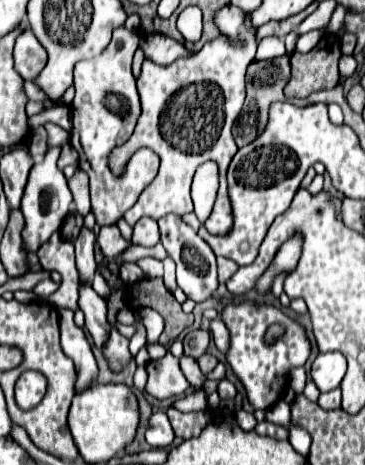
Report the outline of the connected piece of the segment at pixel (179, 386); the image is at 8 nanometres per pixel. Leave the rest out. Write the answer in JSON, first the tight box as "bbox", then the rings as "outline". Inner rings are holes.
{"bbox":[147,352,191,398],"outline":[[[167,352],[163,360],[153,360],[147,364],[147,392],[155,398],[175,398],[179,394],[185,394],[191,384],[183,376],[179,368],[179,360]]]}

